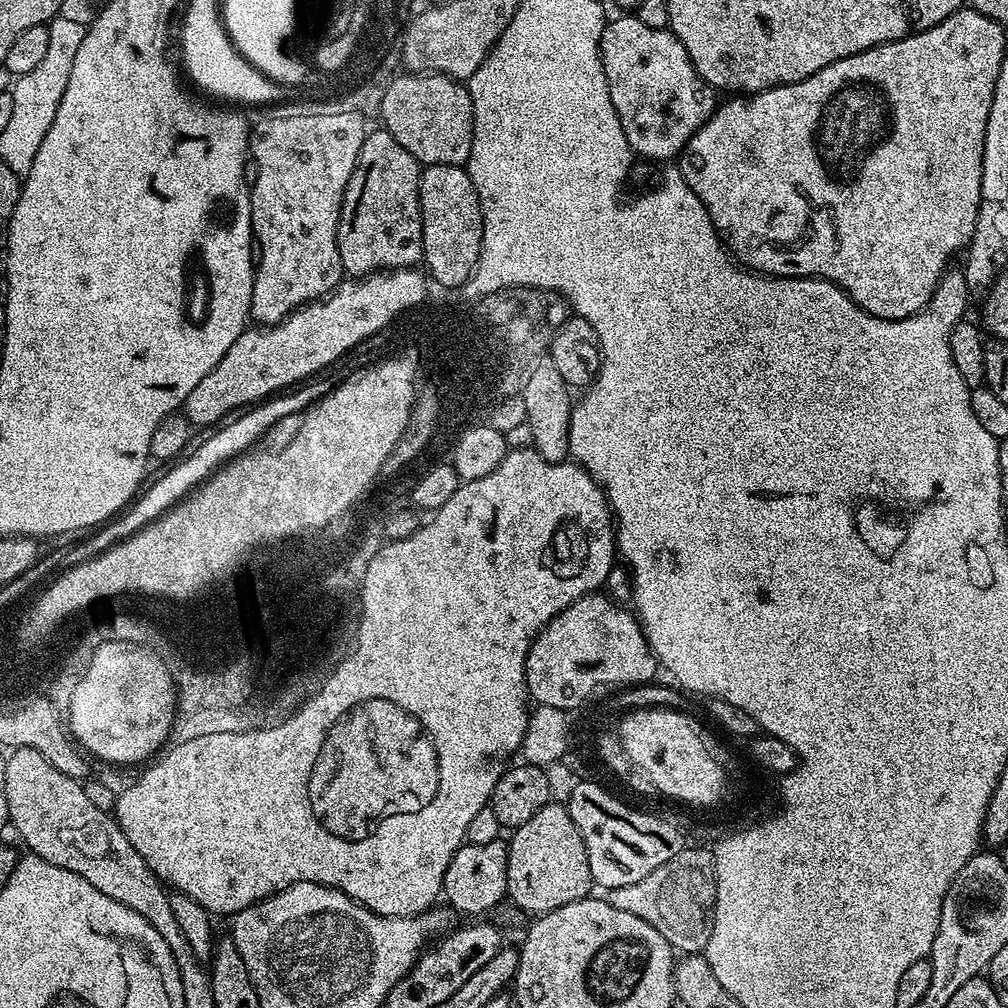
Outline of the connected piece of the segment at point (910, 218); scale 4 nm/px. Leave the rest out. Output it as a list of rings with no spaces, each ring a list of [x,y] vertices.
[[[971,6],[961,7],[960,11],[955,12],[946,22],[934,26],[925,32],[913,31],[904,36],[901,40],[879,44],[873,48],[867,48],[862,54],[854,54],[850,58],[842,58],[806,78],[803,84],[780,84],[774,89],[766,92],[757,92],[749,95],[747,98],[728,98],[723,101],[722,106],[717,107],[716,114],[708,119],[708,123],[700,127],[699,132],[695,132],[692,141],[688,143],[686,157],[688,161],[682,164],[682,175],[686,183],[692,187],[694,194],[700,196],[710,214],[710,218],[716,222],[716,233],[726,241],[726,247],[733,257],[745,269],[755,270],[761,276],[814,276],[817,278],[827,278],[830,282],[841,285],[845,292],[849,293],[853,302],[869,312],[872,316],[883,316],[885,318],[899,318],[901,316],[912,316],[919,309],[923,308],[926,301],[932,296],[932,291],[940,285],[940,277],[945,275],[949,267],[948,259],[955,252],[963,253],[966,246],[972,241],[972,230],[974,221],[978,218],[980,209],[980,169],[981,169],[981,143],[986,134],[986,124],[988,108],[991,106],[991,100],[994,98],[995,83],[998,81],[999,68],[1006,57],[1004,51],[1004,32],[1005,25],[994,22],[982,14],[978,14],[975,8]]]

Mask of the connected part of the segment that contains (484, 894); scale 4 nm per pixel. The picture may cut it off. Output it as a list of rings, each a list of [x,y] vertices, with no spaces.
[[[503,839],[481,844],[461,844],[444,875],[442,896],[447,907],[451,908],[453,913],[460,915],[461,912],[462,915],[468,916],[464,918],[483,917],[480,916],[483,912],[490,911],[500,899],[503,901],[507,897],[507,862],[508,846]]]

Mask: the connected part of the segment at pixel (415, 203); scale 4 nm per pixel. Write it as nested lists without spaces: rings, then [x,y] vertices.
[[[377,130],[365,135],[344,191],[336,227],[338,254],[349,277],[371,276],[373,272],[393,268],[416,268],[423,261],[421,171],[422,165],[402,150],[390,133]]]

